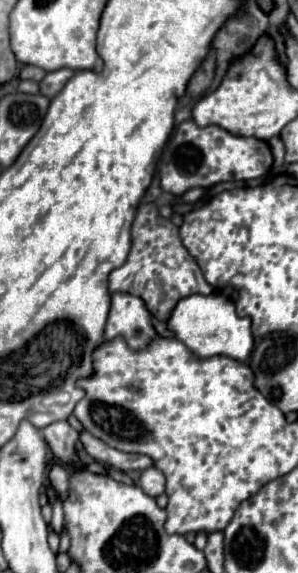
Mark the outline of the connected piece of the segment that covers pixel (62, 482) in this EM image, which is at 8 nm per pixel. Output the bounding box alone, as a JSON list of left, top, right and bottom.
[49,462,69,498]

